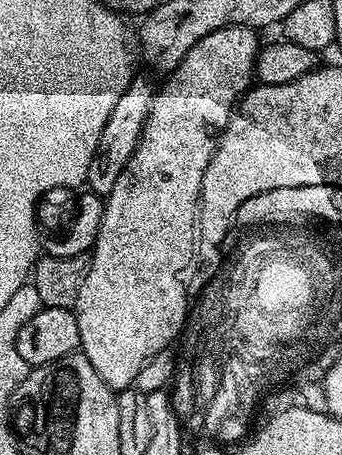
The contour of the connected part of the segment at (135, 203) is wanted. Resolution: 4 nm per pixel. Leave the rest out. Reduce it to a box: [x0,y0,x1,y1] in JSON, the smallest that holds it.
[76,26,260,392]

